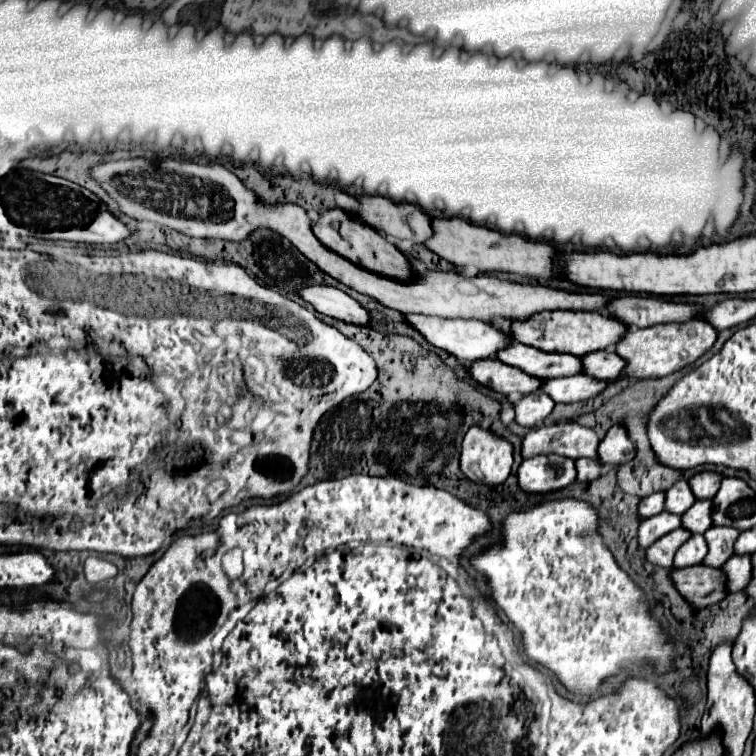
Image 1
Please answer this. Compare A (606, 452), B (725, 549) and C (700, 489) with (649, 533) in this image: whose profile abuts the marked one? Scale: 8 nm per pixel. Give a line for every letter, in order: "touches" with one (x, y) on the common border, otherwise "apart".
A: apart
B: apart
C: apart

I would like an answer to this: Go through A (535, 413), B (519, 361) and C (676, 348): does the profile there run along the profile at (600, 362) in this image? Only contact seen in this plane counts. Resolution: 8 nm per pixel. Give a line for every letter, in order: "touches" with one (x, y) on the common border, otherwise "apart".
A: apart
B: touches (581, 365)
C: touches (620, 357)

